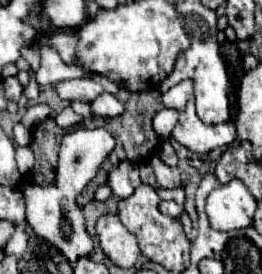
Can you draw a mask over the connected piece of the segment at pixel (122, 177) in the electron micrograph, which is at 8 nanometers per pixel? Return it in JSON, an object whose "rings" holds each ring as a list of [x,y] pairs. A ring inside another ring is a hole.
{"rings":[[[131,161],[119,163],[119,167],[109,175],[109,187],[113,189],[113,195],[119,197],[129,197],[139,183],[139,167]]]}

